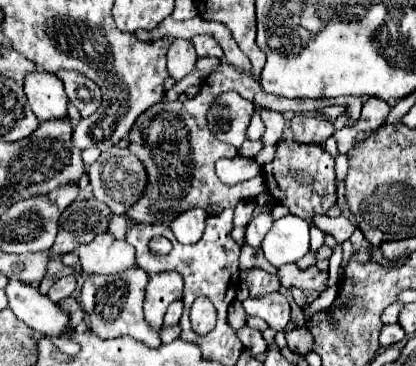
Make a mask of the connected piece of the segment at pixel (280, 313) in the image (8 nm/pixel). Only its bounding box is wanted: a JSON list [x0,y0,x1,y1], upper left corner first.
[244,293,290,331]

